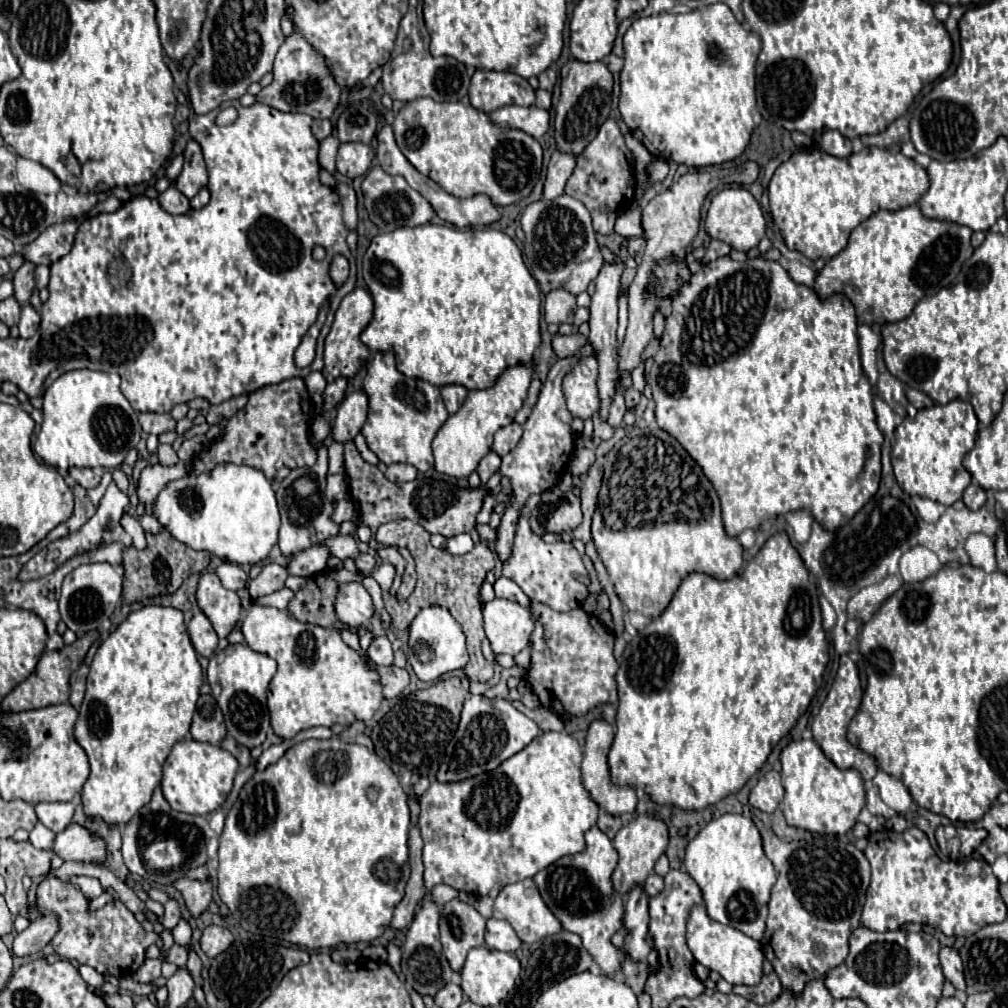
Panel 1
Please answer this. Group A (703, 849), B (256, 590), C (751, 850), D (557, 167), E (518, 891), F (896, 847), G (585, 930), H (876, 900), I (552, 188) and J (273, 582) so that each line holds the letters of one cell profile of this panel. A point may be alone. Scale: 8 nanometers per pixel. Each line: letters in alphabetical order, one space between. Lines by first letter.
A C
B J
D I
E
F H
G

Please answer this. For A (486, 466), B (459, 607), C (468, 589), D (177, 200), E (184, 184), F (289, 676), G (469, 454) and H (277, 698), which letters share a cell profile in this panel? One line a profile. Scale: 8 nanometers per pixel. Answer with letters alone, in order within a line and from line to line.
A
B C
D
E
F H
G

